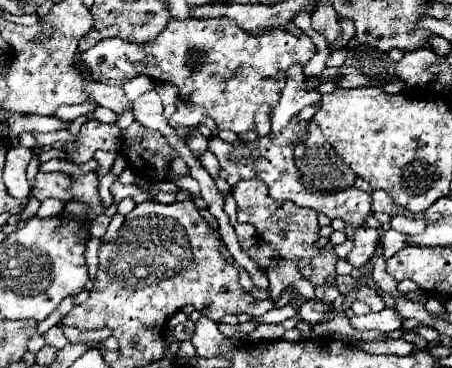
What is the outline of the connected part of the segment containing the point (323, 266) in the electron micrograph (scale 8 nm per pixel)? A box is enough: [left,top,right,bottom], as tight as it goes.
[231,178,339,286]

